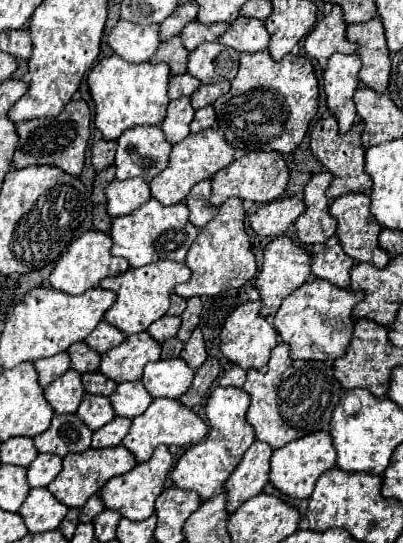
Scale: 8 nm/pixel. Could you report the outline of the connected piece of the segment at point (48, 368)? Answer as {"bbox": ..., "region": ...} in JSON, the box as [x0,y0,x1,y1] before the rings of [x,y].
{"bbox":[34,352,70,388],"region":[[[62,352],[62,354],[54,354],[50,358],[36,360],[34,368],[38,372],[38,384],[42,388],[46,388],[50,384],[50,380],[56,380],[70,368],[70,356],[66,352]]]}

